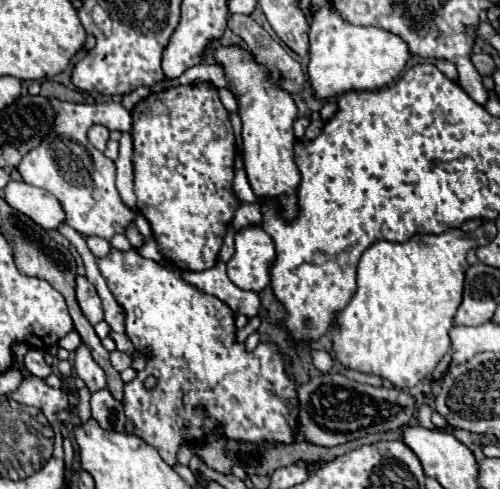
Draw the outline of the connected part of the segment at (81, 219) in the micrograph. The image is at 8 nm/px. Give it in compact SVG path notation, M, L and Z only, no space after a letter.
M50 99L56 111L56 123L40 147L28 151L18 163L20 177L36 187L50 191L62 205L66 213L66 223L82 235L98 235L102 239L112 239L114 233L124 233L128 223L136 217L136 211L128 209L116 191L116 165L98 149L92 149L88 141L88 129L92 125L104 125L108 129L130 131L130 113L114 101L108 103L68 103L60 99Z

